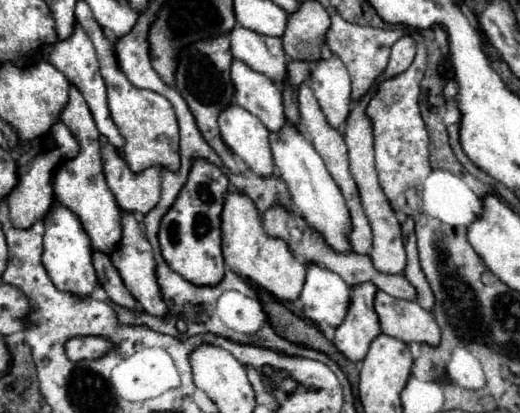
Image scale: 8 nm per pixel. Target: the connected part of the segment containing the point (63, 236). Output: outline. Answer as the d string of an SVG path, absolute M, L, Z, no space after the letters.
M54 201L50 207L48 215L44 217L44 253L42 253L42 263L52 279L52 283L62 289L62 291L72 291L78 297L90 295L98 287L98 279L92 267L92 247L90 247L90 237L84 231L80 219L62 203Z

